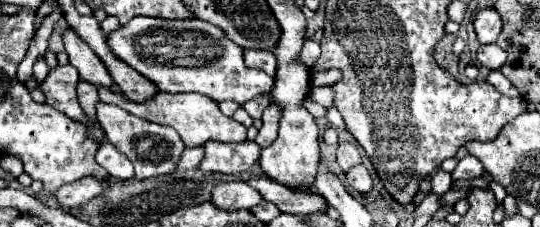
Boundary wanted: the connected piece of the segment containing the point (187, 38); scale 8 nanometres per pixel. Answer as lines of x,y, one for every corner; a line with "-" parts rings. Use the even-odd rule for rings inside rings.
133,16
127,24
107,34
111,52
159,86
161,92
199,92
215,102
233,100
245,104
259,92
269,92
273,78
263,70
247,68
243,48
233,44
219,26
199,18
165,20
151,16

